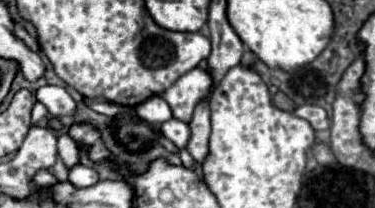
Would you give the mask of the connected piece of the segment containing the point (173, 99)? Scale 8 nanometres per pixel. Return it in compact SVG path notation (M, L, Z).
M192 68L190 72L186 72L184 76L180 76L168 90L164 90L160 96L170 104L174 118L182 120L182 122L190 122L194 108L208 100L210 90L212 90L214 82L212 76L208 72L208 68Z

